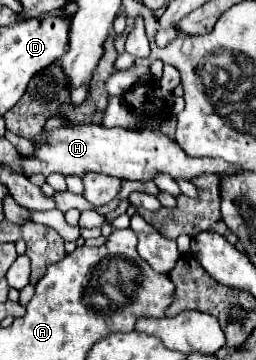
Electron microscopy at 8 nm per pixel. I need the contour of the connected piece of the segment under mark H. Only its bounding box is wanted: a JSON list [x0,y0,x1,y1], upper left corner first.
[22,126,240,180]

